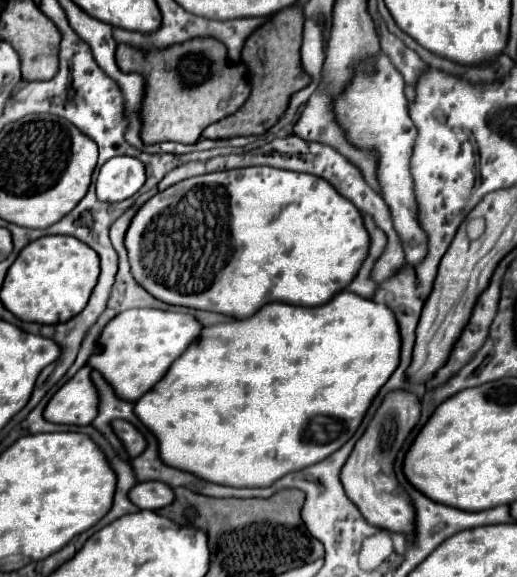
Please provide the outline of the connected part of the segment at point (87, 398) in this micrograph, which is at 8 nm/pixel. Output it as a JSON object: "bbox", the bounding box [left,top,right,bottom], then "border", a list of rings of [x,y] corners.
{"bbox":[45,367,99,425],"border":[[[81,367],[73,379],[69,379],[45,407],[45,419],[63,425],[89,425],[97,417],[99,391],[91,377],[91,367]]]}

